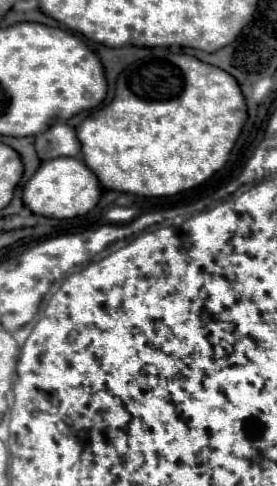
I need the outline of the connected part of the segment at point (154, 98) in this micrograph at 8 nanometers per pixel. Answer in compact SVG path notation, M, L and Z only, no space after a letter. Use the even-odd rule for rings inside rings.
M161 50L155 58L137 62L137 64L125 68L119 74L117 88L115 88L115 98L107 106L103 106L97 112L93 112L89 118L85 118L77 126L77 138L81 142L83 162L93 170L93 174L97 174L97 178L99 178L103 189L131 192L135 196L175 196L179 192L185 192L185 190L191 190L191 188L203 184L217 170L221 170L225 166L225 162L227 162L227 158L231 154L231 148L235 146L235 140L239 138L239 134L243 130L245 120L247 120L247 104L245 104L245 98L241 94L241 88L239 88L237 80L231 74L227 74L225 70L221 70L217 66L211 66L211 64L205 64L205 62L197 60L195 56L189 56L189 54L171 54L171 52Z

